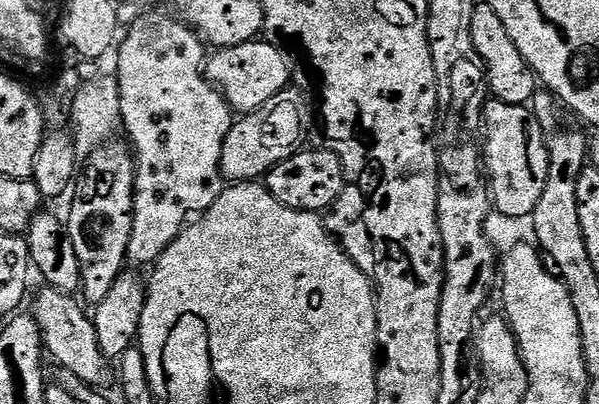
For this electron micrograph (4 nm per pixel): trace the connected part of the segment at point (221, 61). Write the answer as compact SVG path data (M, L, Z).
M265 41L224 47L207 58L204 74L226 96L227 103L235 112L249 113L260 109L291 86L290 63L285 54L287 52L279 44Z

